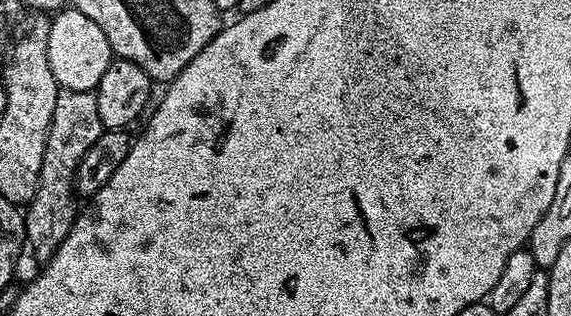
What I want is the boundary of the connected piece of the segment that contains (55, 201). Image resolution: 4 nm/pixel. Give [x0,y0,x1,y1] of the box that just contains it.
[23,90,105,265]

